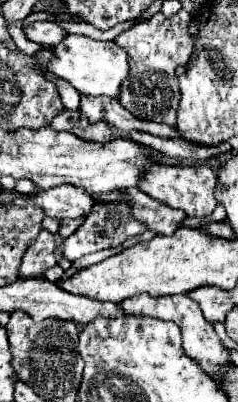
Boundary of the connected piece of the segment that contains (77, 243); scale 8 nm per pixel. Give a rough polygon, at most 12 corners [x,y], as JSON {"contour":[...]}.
{"contour":[[96,203],[62,255],[120,247],[146,231],[128,205]]}

